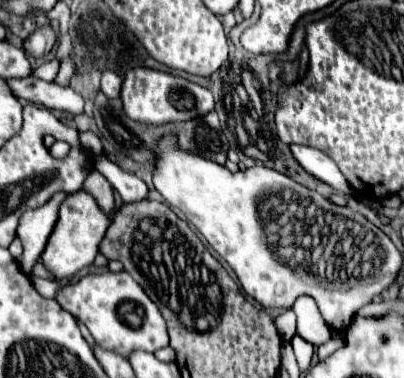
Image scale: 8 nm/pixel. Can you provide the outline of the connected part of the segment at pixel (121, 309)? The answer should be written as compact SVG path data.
M126 272L88 274L80 278L80 282L68 284L58 290L56 300L66 312L80 318L90 330L92 338L106 350L128 356L132 350L156 352L158 348L168 346L168 334L164 330L166 322L158 306L154 306L146 292Z

